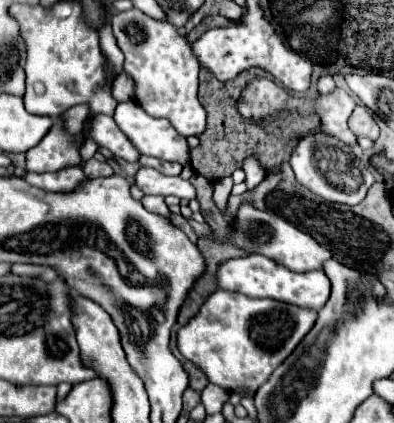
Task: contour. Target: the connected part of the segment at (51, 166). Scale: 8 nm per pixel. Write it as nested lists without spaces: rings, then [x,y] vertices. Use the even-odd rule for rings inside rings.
[[[56,123],[46,137],[26,153],[26,171],[46,173],[68,165],[80,165],[78,139],[82,139],[82,135],[72,137],[62,131],[60,123]]]

